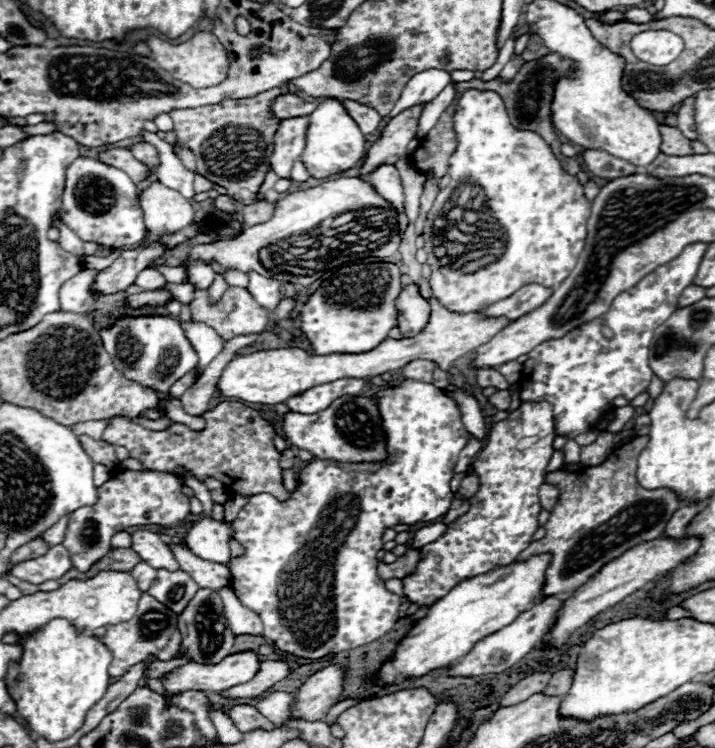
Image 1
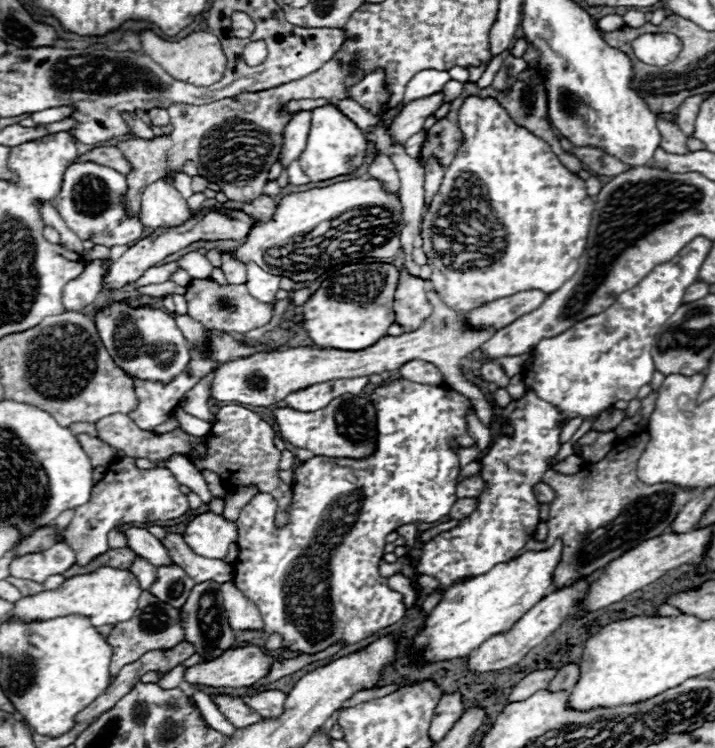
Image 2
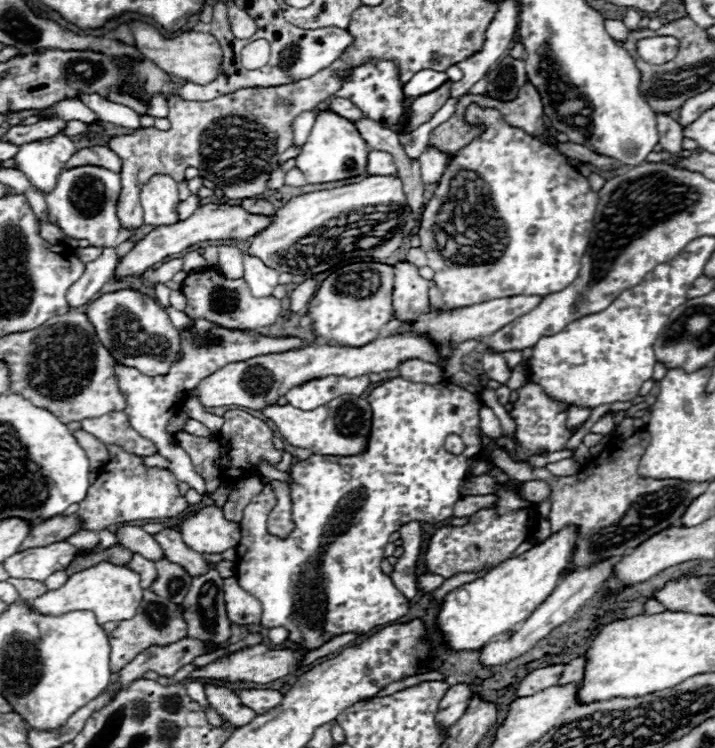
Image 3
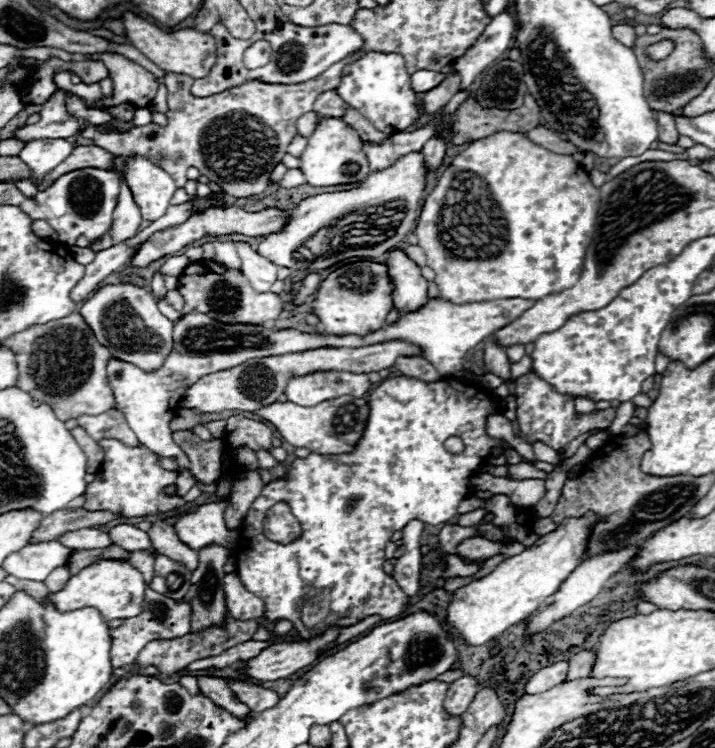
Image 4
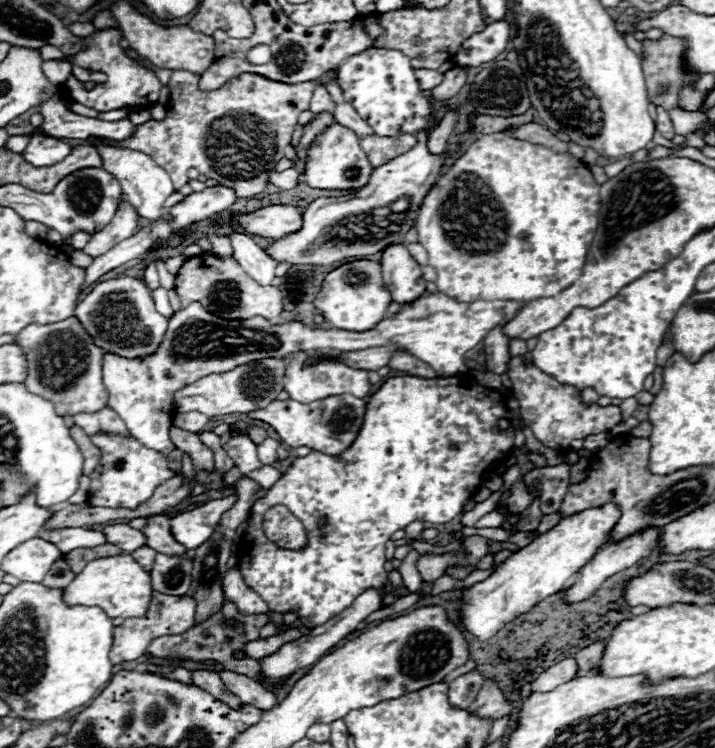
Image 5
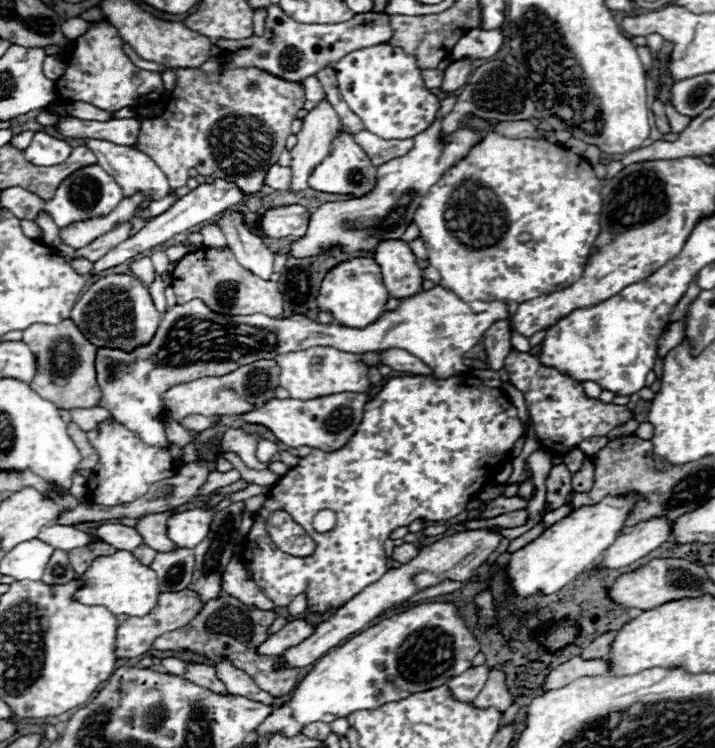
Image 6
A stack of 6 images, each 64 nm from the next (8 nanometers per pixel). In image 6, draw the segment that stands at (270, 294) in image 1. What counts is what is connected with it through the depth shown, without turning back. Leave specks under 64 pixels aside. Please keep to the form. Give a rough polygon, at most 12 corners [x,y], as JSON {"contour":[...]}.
{"contour":[[228,212],[220,230],[236,260],[254,276],[270,280],[274,254]]}

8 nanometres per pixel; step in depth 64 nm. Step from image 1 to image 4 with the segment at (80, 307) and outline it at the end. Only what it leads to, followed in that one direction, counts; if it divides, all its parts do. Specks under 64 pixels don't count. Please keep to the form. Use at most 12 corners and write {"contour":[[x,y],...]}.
{"contour":[[122,242],[98,252],[84,278],[72,288],[76,304],[98,288],[108,274],[128,264],[136,248]]}

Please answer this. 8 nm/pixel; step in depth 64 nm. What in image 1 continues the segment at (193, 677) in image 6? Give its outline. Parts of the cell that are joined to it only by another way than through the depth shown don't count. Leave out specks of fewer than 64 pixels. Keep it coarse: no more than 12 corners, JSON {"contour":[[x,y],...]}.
{"contour":[[246,704],[226,712],[242,732],[274,730],[256,708]]}

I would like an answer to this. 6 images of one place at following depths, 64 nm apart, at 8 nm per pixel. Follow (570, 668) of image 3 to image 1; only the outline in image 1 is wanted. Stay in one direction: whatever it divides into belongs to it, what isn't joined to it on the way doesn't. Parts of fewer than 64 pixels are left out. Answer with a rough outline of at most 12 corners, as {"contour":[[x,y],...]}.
{"contour":[[572,670],[552,674],[546,696],[564,696],[572,684]]}

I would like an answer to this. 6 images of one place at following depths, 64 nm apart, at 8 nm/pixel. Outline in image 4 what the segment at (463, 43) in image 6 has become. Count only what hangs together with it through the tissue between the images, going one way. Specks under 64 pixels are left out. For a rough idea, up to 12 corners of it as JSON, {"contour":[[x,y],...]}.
{"contour":[[510,10],[492,18],[476,46],[454,62],[470,88],[508,50],[516,20]]}

